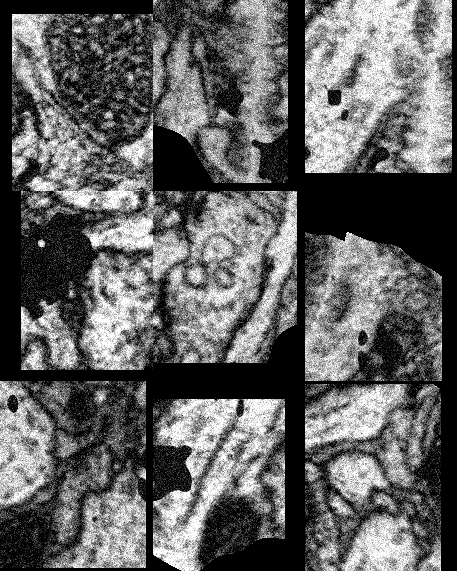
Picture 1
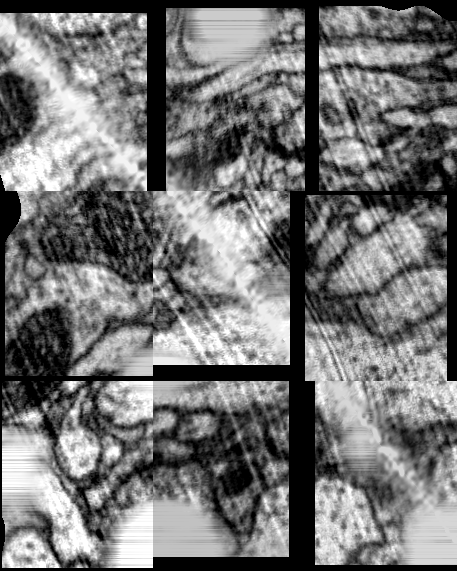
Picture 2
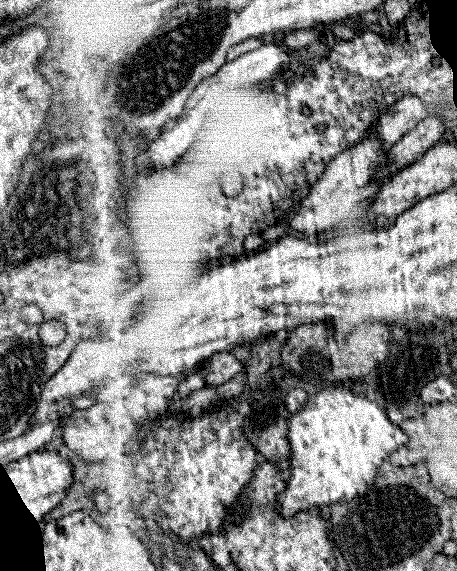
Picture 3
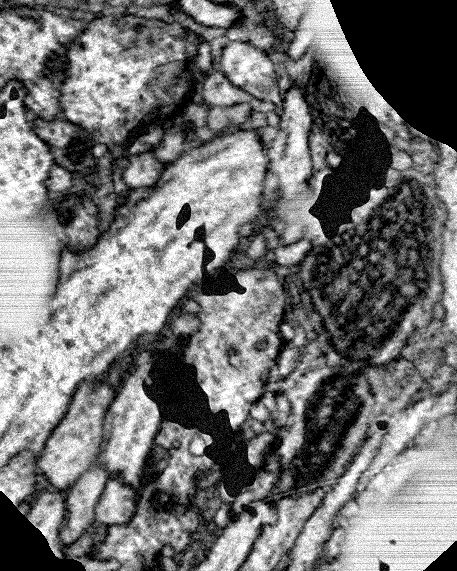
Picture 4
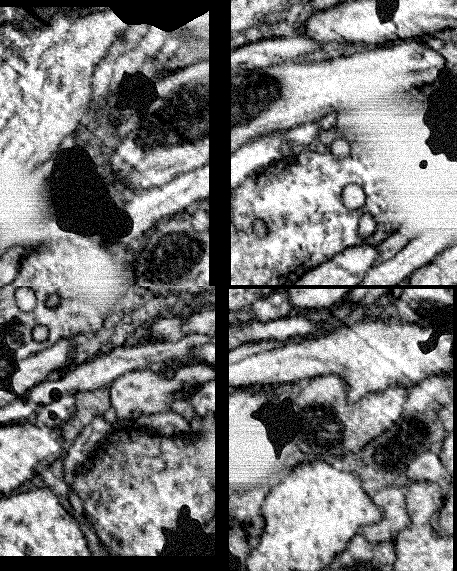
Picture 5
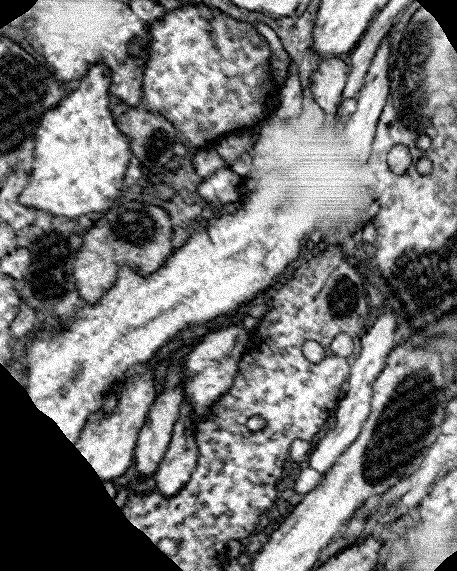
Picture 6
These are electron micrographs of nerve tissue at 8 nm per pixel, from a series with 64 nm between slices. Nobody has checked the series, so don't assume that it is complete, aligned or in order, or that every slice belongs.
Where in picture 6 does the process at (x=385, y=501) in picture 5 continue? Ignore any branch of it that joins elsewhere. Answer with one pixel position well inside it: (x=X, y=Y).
(x=6, y=204)

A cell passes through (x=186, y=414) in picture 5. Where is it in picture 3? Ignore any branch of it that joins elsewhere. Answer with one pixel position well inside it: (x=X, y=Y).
(x=194, y=382)

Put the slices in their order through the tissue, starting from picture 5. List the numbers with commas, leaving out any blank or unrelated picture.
5, 6, 3, 4, 2, 1

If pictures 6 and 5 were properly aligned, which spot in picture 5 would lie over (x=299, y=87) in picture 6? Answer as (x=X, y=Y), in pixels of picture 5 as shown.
(x=83, y=432)

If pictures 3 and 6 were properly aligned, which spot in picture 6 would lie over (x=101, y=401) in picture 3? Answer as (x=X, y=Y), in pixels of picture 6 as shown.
(x=332, y=121)

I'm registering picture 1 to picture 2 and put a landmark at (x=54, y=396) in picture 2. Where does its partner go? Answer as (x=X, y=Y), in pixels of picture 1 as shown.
(x=421, y=492)

